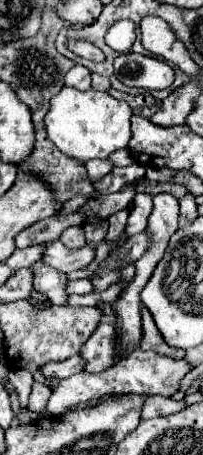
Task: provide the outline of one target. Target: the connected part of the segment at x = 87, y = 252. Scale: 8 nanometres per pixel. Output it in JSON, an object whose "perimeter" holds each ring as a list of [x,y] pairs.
{"perimeter":[[[59,240],[49,242],[43,254],[43,262],[57,268],[59,272],[71,272],[71,270],[81,270],[87,268],[95,258],[95,250],[91,246],[79,248],[79,250],[69,250],[65,248]]]}

